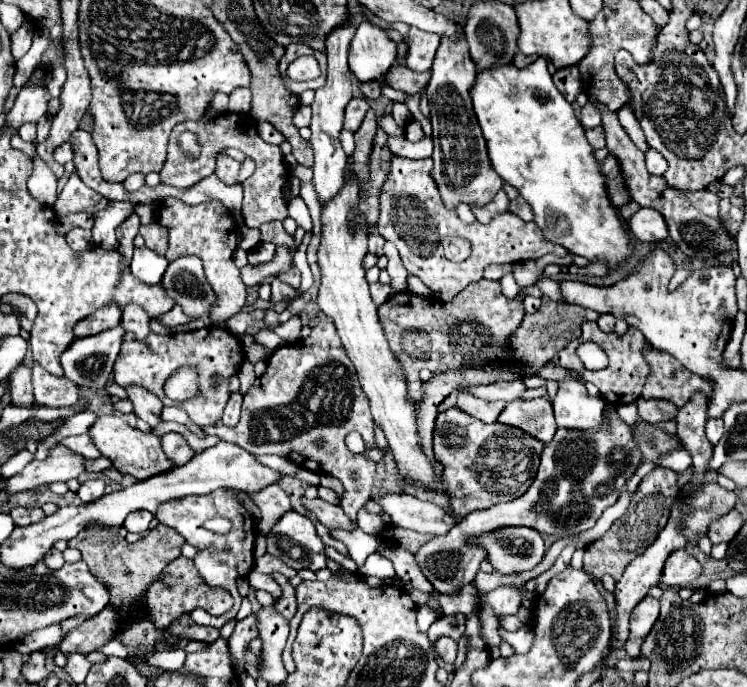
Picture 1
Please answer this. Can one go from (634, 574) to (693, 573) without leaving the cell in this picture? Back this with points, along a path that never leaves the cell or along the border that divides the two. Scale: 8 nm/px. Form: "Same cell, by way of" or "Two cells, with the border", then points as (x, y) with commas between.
Two cells, with the border (660, 585), (663, 566), (665, 565), (665, 560), (667, 560), (669, 554), (678, 549), (685, 549)

